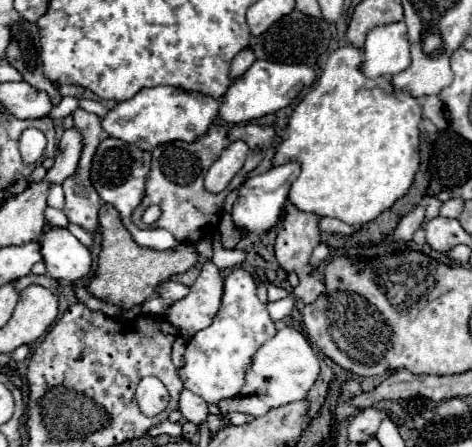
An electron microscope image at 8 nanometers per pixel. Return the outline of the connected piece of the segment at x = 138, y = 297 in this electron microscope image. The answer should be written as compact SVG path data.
M112 205L100 207L98 223L102 229L100 231L102 233L102 249L98 255L96 273L88 281L86 291L90 295L94 295L96 299L120 305L122 309L132 309L132 307L144 303L144 299L154 295L156 287L162 281L188 271L198 259L196 249L192 245L182 245L180 249L168 249L168 251L152 251L152 249L136 245L132 241L130 233L124 229L118 211Z

